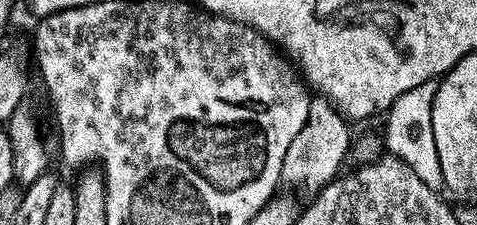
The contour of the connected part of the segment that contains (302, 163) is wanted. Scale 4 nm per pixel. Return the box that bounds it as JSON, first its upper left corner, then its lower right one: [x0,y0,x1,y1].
[280,98,350,194]

